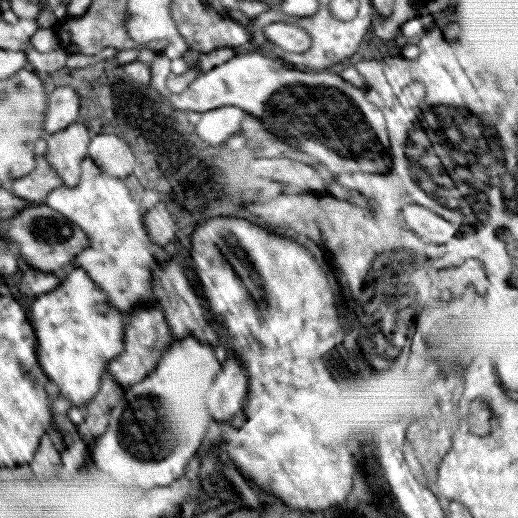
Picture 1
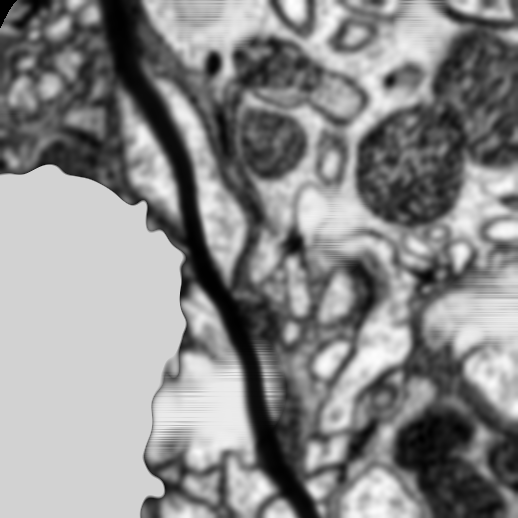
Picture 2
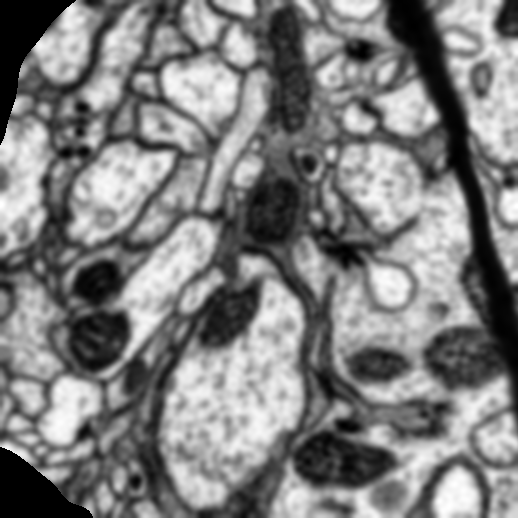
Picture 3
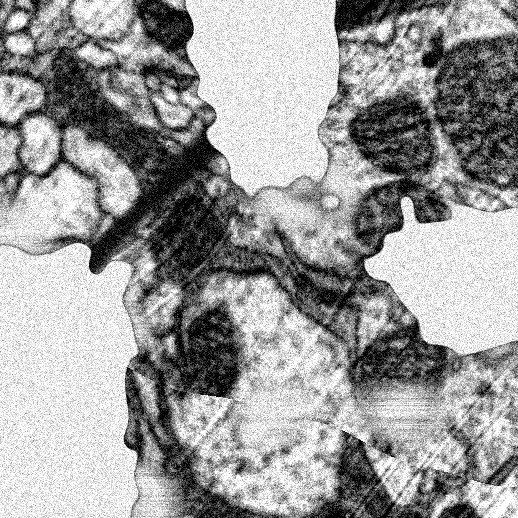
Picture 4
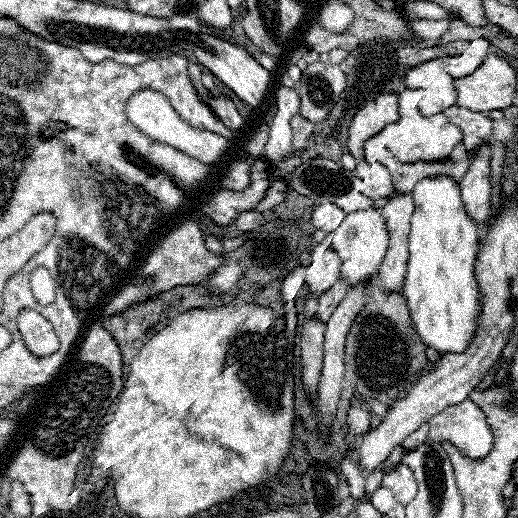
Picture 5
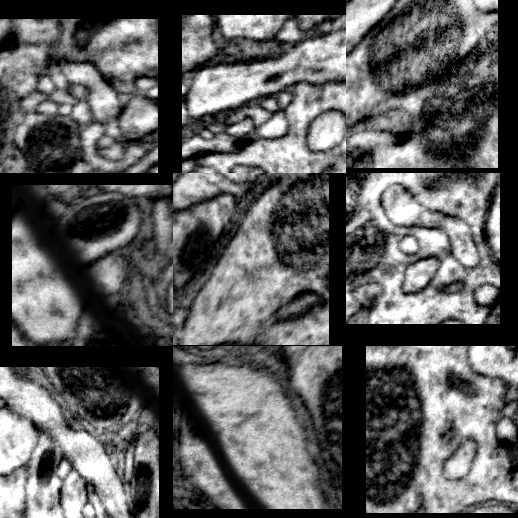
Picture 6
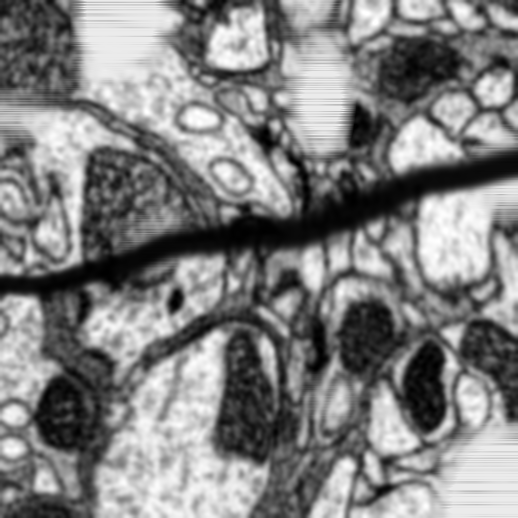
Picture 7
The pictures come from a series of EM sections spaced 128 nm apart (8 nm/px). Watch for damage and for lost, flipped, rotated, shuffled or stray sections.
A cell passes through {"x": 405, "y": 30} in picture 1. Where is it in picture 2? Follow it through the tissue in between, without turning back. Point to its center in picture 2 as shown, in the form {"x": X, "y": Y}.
{"x": 505, "y": 253}

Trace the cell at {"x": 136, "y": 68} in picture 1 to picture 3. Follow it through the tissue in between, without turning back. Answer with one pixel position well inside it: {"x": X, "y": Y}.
{"x": 327, "y": 74}

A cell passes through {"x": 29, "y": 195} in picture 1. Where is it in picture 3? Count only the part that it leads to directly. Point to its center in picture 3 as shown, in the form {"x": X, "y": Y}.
{"x": 165, "y": 43}

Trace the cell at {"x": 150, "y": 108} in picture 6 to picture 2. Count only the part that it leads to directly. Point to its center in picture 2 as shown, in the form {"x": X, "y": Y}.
{"x": 326, "y": 362}

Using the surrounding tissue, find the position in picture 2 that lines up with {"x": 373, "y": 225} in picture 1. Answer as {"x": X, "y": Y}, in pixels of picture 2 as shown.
{"x": 301, "y": 195}

